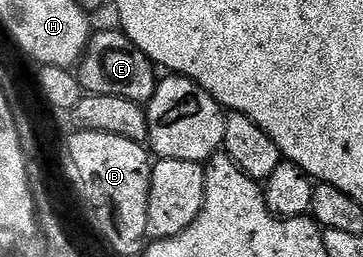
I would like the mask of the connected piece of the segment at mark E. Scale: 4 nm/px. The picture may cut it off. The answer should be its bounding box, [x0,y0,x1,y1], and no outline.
[76,29,160,105]

